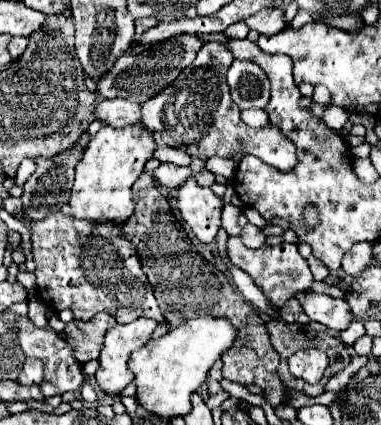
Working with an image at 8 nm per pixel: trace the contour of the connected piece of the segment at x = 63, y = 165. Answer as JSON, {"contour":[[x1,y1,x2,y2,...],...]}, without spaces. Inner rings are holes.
{"contour":[[83,134,75,146,67,148,55,158,35,158,37,172,23,186,23,214,31,208,59,210,67,204,75,166,83,156,83,144,87,142,89,136]]}

